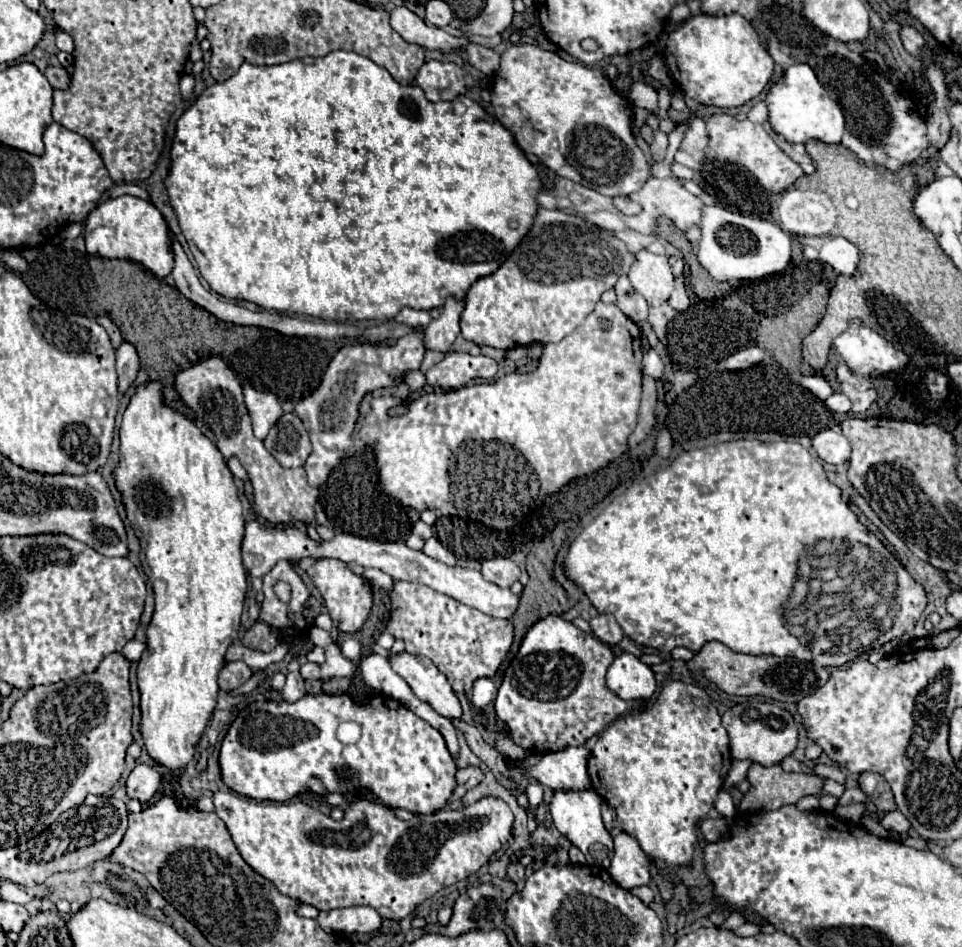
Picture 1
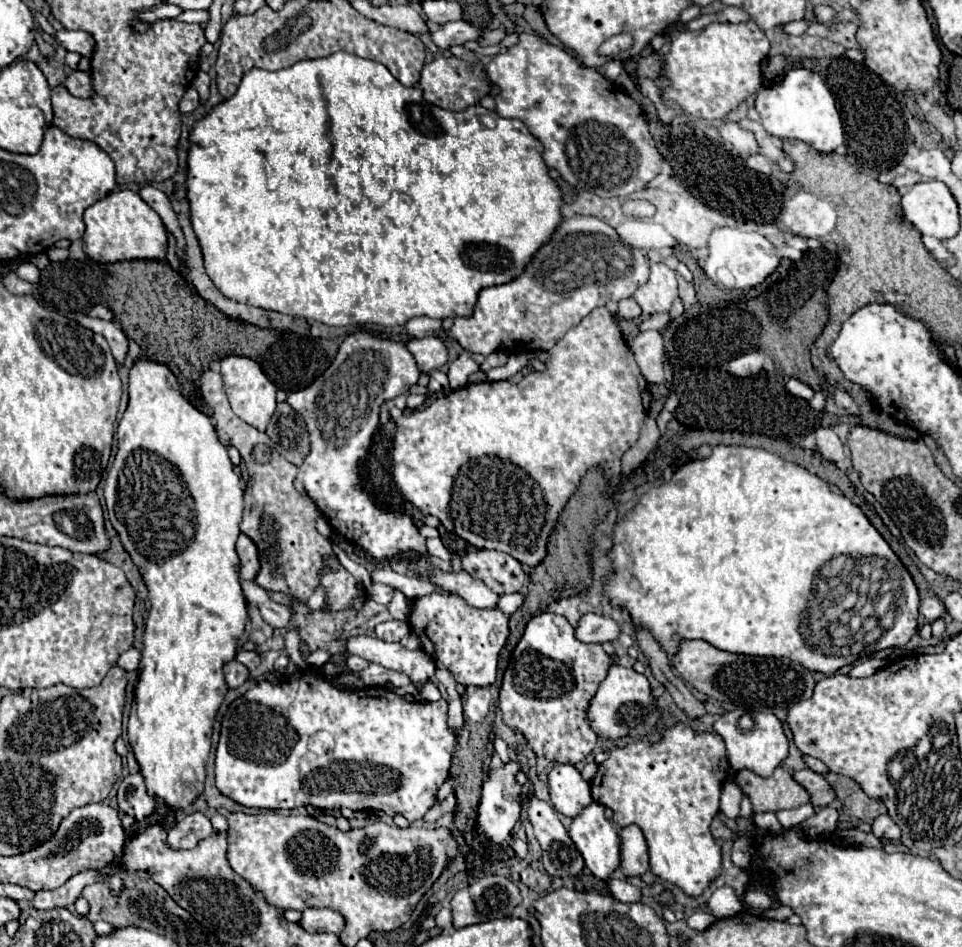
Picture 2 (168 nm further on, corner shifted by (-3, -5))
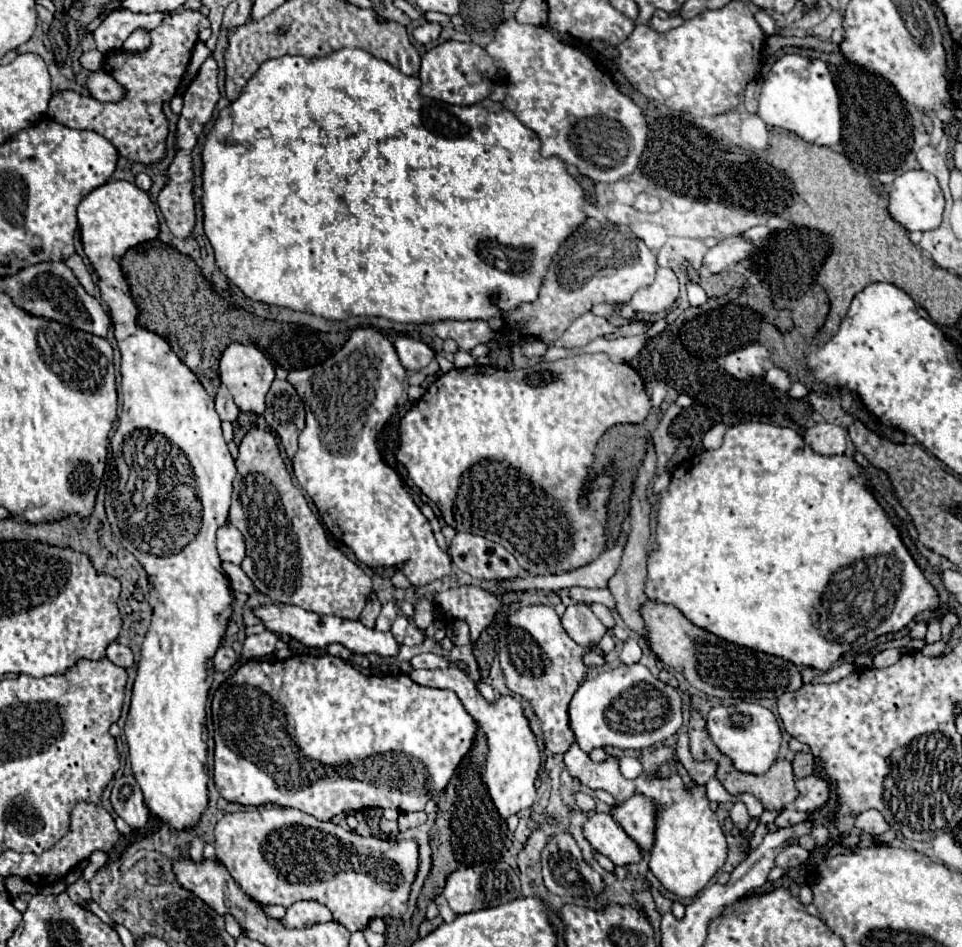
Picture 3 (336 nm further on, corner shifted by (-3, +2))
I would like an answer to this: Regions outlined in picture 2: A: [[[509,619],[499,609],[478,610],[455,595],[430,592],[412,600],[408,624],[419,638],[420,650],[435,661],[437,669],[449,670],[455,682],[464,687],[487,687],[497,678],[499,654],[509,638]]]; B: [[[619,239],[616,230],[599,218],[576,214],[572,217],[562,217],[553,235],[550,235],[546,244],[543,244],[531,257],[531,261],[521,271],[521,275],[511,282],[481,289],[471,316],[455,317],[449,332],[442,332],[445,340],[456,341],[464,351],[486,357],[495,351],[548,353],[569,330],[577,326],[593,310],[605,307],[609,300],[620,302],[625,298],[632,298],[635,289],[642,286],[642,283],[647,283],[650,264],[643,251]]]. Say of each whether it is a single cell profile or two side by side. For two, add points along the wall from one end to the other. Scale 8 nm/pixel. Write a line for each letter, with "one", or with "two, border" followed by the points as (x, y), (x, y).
A: one
B: one

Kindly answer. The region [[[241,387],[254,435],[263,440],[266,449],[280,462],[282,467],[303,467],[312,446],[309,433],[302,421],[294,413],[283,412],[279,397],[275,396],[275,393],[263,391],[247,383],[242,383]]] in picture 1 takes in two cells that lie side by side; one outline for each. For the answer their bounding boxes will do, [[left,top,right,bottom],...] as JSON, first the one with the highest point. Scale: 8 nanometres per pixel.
[[241,383,283,440],[263,412,312,468]]

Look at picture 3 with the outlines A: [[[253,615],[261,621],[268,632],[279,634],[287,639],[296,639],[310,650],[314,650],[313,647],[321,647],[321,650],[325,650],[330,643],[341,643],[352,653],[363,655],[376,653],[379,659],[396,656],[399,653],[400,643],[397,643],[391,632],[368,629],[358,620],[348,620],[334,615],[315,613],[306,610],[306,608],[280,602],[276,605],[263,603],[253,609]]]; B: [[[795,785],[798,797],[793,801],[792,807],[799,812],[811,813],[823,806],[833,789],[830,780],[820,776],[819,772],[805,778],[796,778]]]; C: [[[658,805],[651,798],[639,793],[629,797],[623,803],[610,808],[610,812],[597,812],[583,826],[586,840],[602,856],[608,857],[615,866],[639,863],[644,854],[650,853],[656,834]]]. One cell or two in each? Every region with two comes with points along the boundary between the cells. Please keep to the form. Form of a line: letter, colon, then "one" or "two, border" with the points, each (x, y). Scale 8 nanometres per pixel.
A: one
B: one
C: two, border (610, 812), (610, 816), (636, 843), (643, 854)

